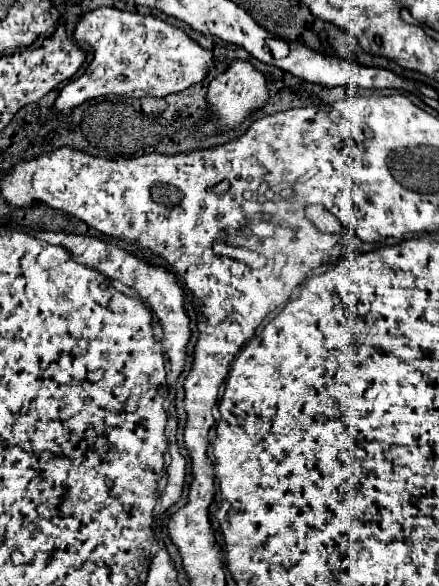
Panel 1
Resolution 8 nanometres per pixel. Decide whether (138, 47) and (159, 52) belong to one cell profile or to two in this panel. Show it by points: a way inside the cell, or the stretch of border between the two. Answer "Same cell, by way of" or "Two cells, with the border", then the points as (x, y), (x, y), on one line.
Same cell, by way of (149, 46)

